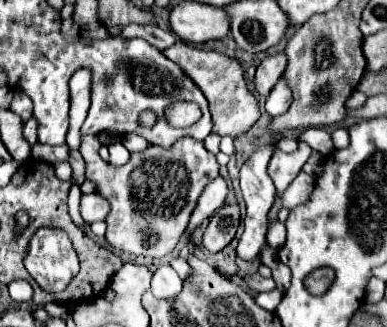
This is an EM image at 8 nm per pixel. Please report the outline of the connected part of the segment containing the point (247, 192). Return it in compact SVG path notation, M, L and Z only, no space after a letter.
M274 144L272 146L262 146L240 168L240 188L242 188L242 196L246 200L246 222L244 222L244 234L242 234L240 242L238 242L236 254L242 260L254 260L260 254L260 250L264 248L264 244L266 244L268 212L270 212L270 208L274 204L274 198L276 198L276 188L274 188L274 184L272 184L272 180L268 178L268 172L266 172L272 152L274 152Z

